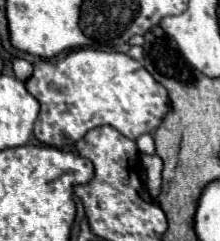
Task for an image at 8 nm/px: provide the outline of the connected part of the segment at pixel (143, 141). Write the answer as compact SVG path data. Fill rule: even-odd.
M152 134L141 135L137 140L137 148L139 152L144 154L155 154L155 143ZM149 146L149 148L147 148Z

